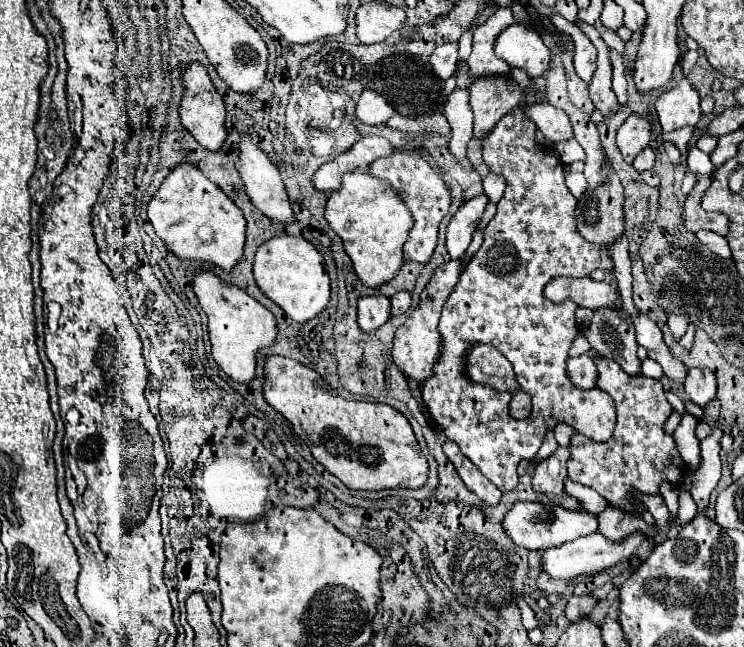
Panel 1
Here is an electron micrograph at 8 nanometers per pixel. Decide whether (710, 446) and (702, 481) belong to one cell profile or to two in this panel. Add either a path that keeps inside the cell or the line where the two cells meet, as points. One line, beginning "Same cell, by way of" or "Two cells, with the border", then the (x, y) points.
Same cell, by way of (708, 464)

